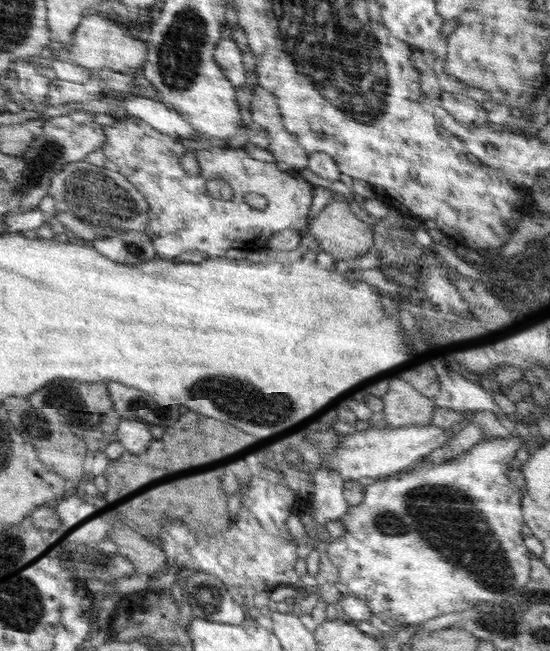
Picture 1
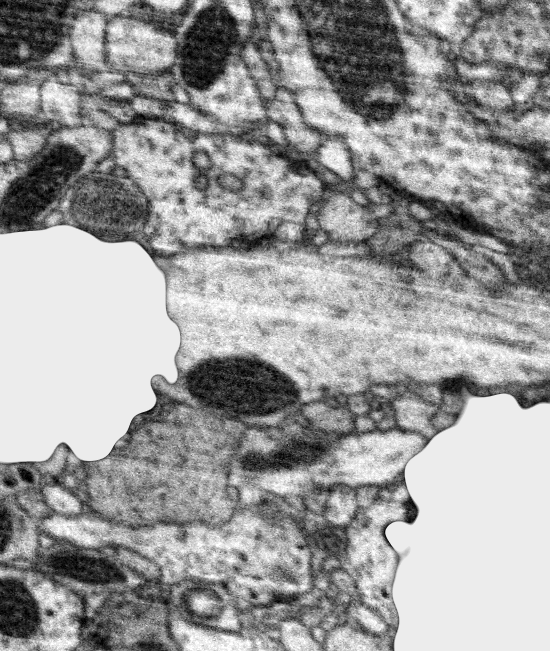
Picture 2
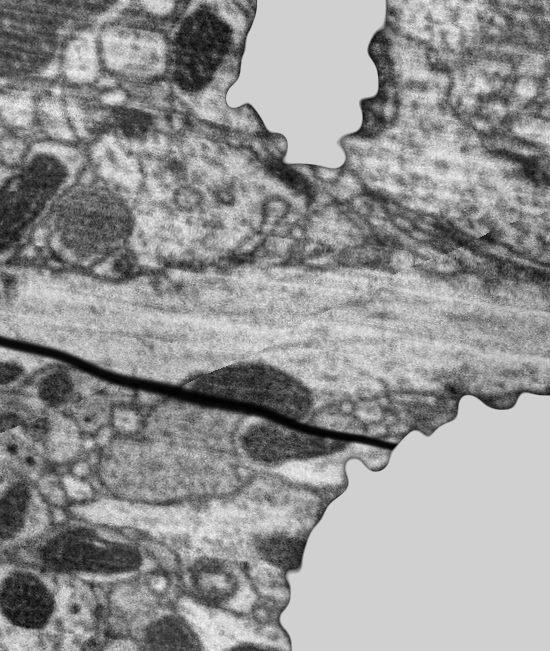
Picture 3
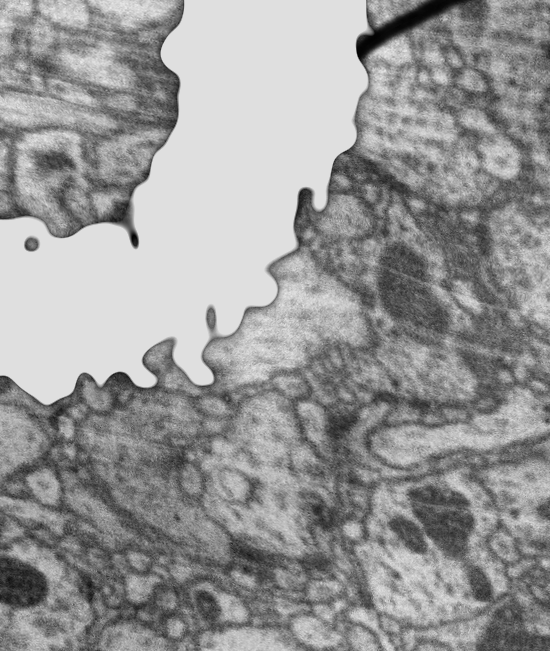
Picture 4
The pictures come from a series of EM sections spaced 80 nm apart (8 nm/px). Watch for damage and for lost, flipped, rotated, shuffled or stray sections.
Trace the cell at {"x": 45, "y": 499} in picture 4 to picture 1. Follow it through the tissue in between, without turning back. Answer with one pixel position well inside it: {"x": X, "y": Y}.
{"x": 74, "y": 514}

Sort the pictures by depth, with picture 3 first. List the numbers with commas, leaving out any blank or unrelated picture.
3, 2, 1, 4

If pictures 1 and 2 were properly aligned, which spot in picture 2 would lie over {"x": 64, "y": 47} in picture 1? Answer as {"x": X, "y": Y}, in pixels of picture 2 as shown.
{"x": 86, "y": 54}

